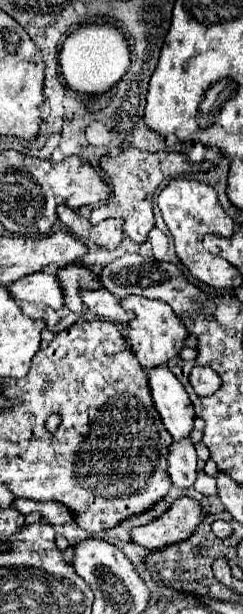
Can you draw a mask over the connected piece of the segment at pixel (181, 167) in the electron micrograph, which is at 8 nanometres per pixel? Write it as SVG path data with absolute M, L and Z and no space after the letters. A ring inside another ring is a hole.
M135 146L121 148L119 154L105 154L101 158L101 170L107 172L111 184L113 184L113 198L109 198L99 210L105 212L107 218L123 218L123 230L133 242L145 242L149 230L155 224L153 218L153 206L151 198L159 190L159 186L165 180L173 180L179 174L189 172L189 160L183 158L183 154L173 152L143 152Z

